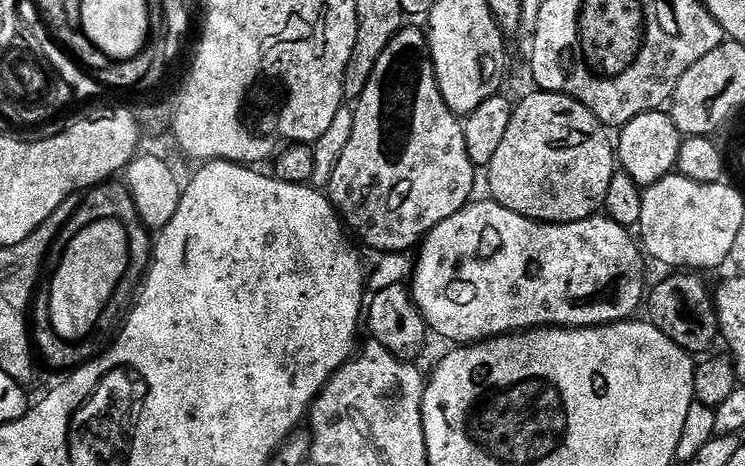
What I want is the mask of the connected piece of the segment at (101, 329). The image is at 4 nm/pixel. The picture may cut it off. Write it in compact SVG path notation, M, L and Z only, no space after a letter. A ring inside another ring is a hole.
M118 180L105 181L102 185L97 185L91 189L85 196L82 206L71 216L70 222L63 227L59 238L52 246L51 253L56 256L63 255L65 247L70 244L87 226L92 226L94 222L116 220L124 226L128 232L131 244L129 247L128 266L126 274L120 279L119 285L114 294L111 296L110 302L103 308L102 314L96 323L92 339L83 341L79 346L71 346L67 341L61 339L53 330L52 323L49 320L49 310L46 306L35 307L32 312L33 330L32 337L35 347L38 349L43 358L48 362L49 366L56 370L70 370L79 367L83 363L87 363L93 356L105 351L108 345L113 343L118 331L127 321L128 313L135 307L135 300L139 295L140 289L143 287L144 277L148 273L148 268L152 262L152 249L154 240L151 231L146 228L139 218L135 203L125 183Z

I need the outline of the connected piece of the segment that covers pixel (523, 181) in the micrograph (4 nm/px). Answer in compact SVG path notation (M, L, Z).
M532 90L524 101L512 109L510 126L499 144L494 158L488 163L488 188L491 199L542 224L569 224L589 220L604 208L611 180L618 173L618 156L614 144L608 141L605 125L588 108L572 96L560 92Z

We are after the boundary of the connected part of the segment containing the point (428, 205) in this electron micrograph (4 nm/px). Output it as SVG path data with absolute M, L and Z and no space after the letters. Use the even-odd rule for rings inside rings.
M411 26L401 28L400 33L382 50L382 58L366 82L360 99L355 101L354 130L326 192L332 205L349 229L360 235L364 244L369 244L376 254L407 253L423 241L446 218L458 214L473 199L478 169L470 162L466 150L463 123L446 106L436 81L432 65L432 53L428 50L428 37Z

